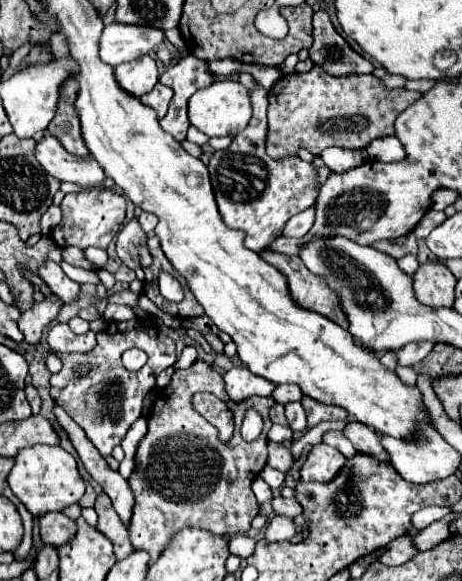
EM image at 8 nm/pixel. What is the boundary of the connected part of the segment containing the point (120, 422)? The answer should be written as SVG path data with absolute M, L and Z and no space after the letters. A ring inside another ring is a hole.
M131 319L131 321L109 321L107 323L107 329L97 333L97 345L95 349L91 349L89 353L57 353L57 351L51 351L55 355L59 355L63 367L59 373L55 373L51 377L51 397L53 401L63 407L69 417L87 433L89 441L99 449L99 453L103 457L111 455L111 449L115 445L119 445L125 437L125 433L129 431L129 427L141 417L141 403L143 403L143 397L155 387L155 377L165 371L167 367L171 367L177 359L175 355L175 343L169 335L165 335L157 325L149 325L149 321L145 319ZM131 347L137 347L137 349L143 349L147 353L147 363L139 369L139 371L127 371L121 363L121 355L125 349L131 349ZM81 363L89 363L93 369L89 371L87 377L81 377L77 381L77 377L73 375L73 369Z

